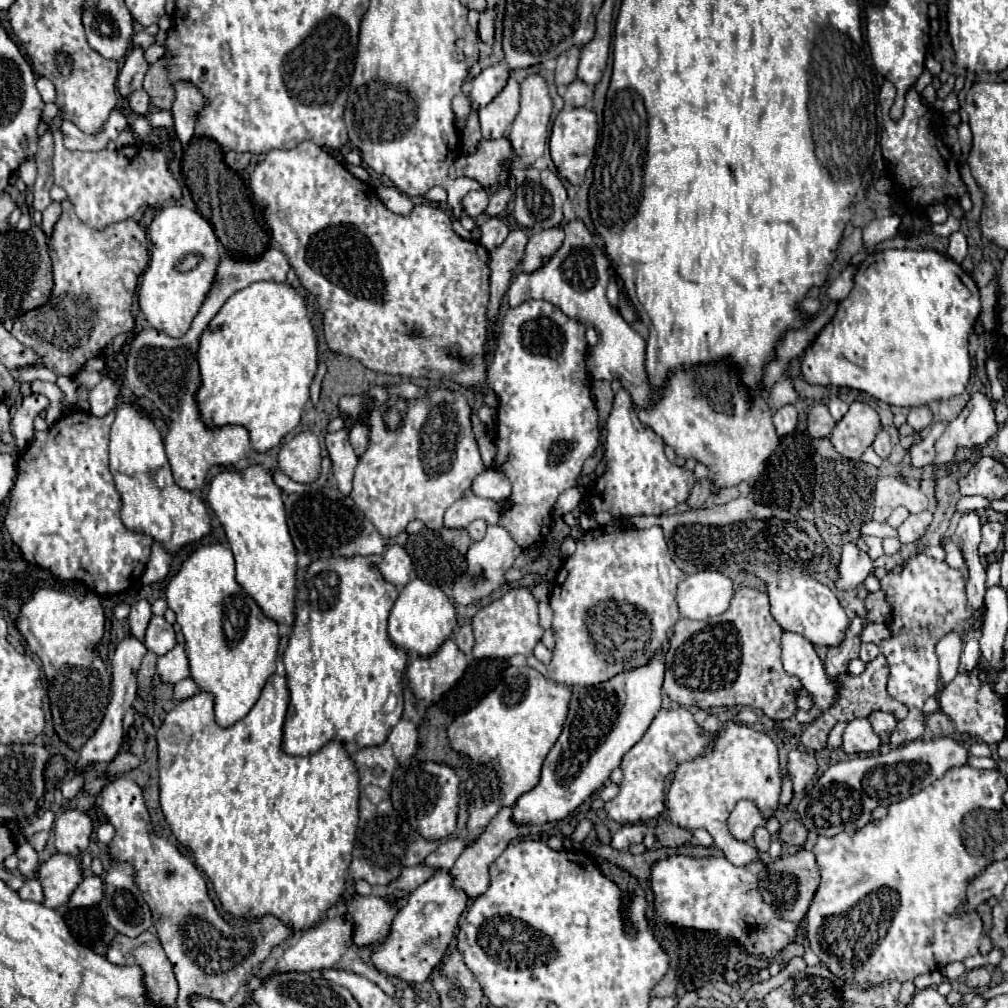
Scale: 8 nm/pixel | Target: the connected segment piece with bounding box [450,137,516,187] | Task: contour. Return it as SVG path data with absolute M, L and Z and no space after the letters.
M484 139L480 141L480 149L476 155L460 155L456 163L450 167L450 177L470 177L478 181L482 187L498 185L500 181L500 161L502 159L514 159L512 145L508 139Z

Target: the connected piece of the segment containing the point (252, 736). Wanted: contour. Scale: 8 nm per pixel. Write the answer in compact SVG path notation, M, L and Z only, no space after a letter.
M272 675L256 705L250 709L250 713L240 719L236 725L222 729L214 721L214 711L212 711L212 695L210 693L196 693L194 697L180 701L162 721L162 727L158 729L158 771L160 771L160 807L164 811L164 817L176 835L178 843L188 847L192 851L196 867L200 867L210 881L214 883L214 891L222 903L222 909L228 911L234 917L244 917L244 919L254 919L258 921L264 915L274 915L278 917L284 925L288 925L292 931L306 931L314 927L318 921L322 921L332 909L346 885L346 869L352 861L352 847L354 847L354 837L356 837L356 827L358 827L358 779L356 779L356 767L352 767L352 759L348 759L348 753L340 741L332 741L324 745L318 751L318 757L294 757L282 751L282 725L288 709L288 685L286 677Z

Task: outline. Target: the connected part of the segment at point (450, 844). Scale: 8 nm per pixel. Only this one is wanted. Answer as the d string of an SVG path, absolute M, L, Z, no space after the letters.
M448 839L442 841L440 847L428 855L428 859L424 861L424 865L428 867L440 867L440 869L452 869L452 863L458 859L458 855L464 851L468 843L464 839Z

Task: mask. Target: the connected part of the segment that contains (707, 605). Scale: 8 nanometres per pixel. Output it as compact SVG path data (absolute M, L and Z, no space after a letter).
M720 571L688 575L676 589L676 603L682 617L708 619L724 613L734 595L732 581Z

